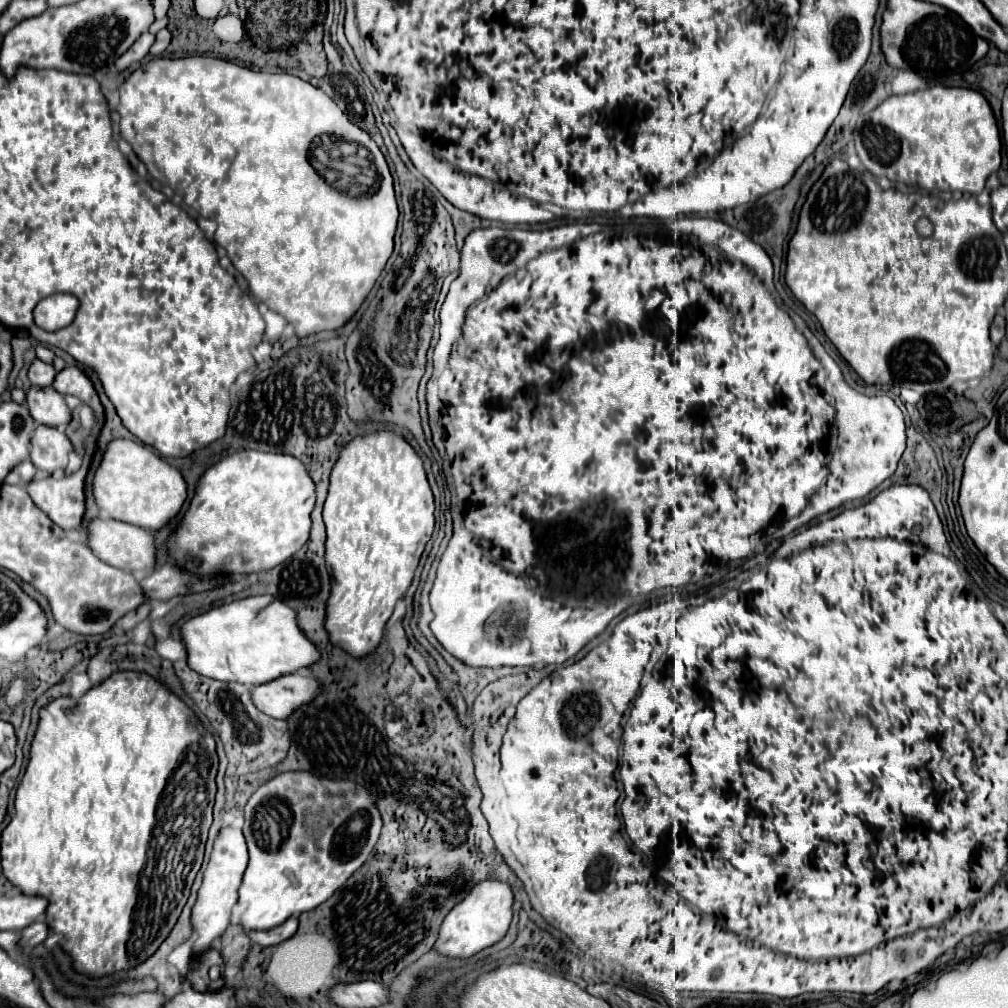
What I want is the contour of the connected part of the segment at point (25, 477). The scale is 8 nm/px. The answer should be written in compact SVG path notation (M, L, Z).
M25 460L23 464L19 464L19 468L15 468L15 472L11 472L11 476L7 476L5 484L17 484L17 486L27 486L33 478L35 478L37 468L33 466L31 460Z

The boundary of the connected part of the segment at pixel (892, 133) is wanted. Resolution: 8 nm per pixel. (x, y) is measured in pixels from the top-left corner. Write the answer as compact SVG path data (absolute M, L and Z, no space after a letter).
M931 86L927 90L889 96L873 112L861 116L855 126L855 148L863 166L877 178L885 176L893 182L921 186L927 190L949 190L979 194L985 188L989 174L1001 166L1001 134L995 124L993 110L987 98L971 88Z

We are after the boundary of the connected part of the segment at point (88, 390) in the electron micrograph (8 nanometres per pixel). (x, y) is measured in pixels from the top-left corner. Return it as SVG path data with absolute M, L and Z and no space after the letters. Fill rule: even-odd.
M67 366L65 370L61 370L53 382L53 388L59 394L73 394L77 398L81 398L85 404L91 404L97 412L97 418L103 418L103 404L99 402L99 396L93 388L93 382L89 380L89 376L77 368L77 366Z

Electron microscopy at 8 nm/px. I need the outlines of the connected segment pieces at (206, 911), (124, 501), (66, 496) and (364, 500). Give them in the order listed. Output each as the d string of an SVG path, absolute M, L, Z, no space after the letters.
M237 828L223 830L213 846L213 854L209 860L209 866L203 876L203 886L199 890L197 904L193 908L193 928L199 934L193 952L203 952L203 948L211 948L213 942L225 932L231 920L231 908L237 902L237 890L243 880L243 872L247 868L247 844L243 838L243 832Z
M113 440L93 480L95 502L101 518L135 524L149 532L165 528L187 500L187 482L181 472L157 456L151 448L133 440Z
M81 466L73 476L33 480L27 492L37 508L41 508L57 526L77 530L85 514L85 476L89 466Z
M377 430L347 442L331 470L329 494L323 508L327 526L325 558L331 568L331 596L327 604L325 628L335 644L353 656L365 656L381 642L383 628L393 614L395 602L407 592L419 558L435 526L435 502L427 482L421 456L407 440L391 430Z

